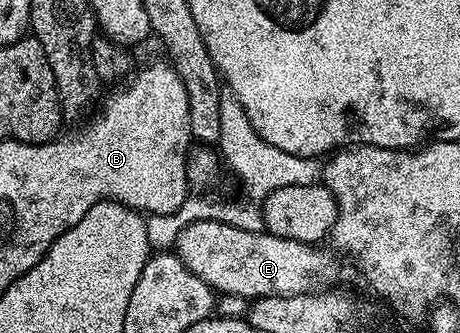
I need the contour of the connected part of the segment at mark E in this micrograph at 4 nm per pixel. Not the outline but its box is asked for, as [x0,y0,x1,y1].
[175,220,341,302]

